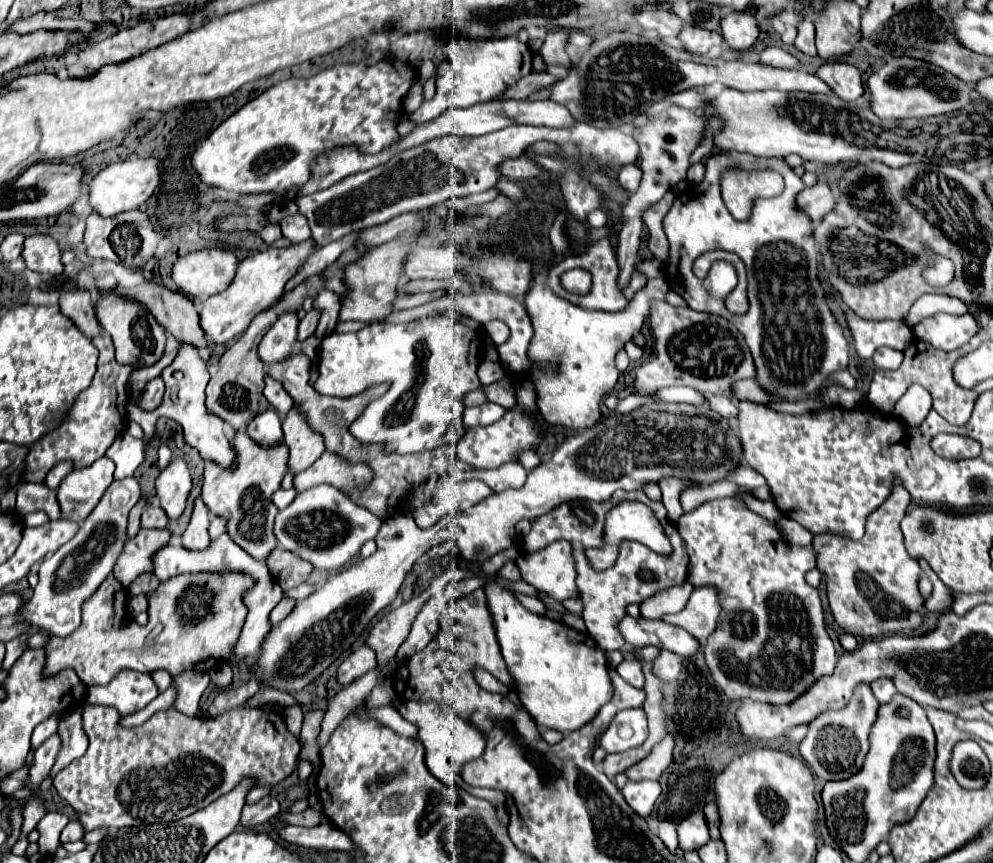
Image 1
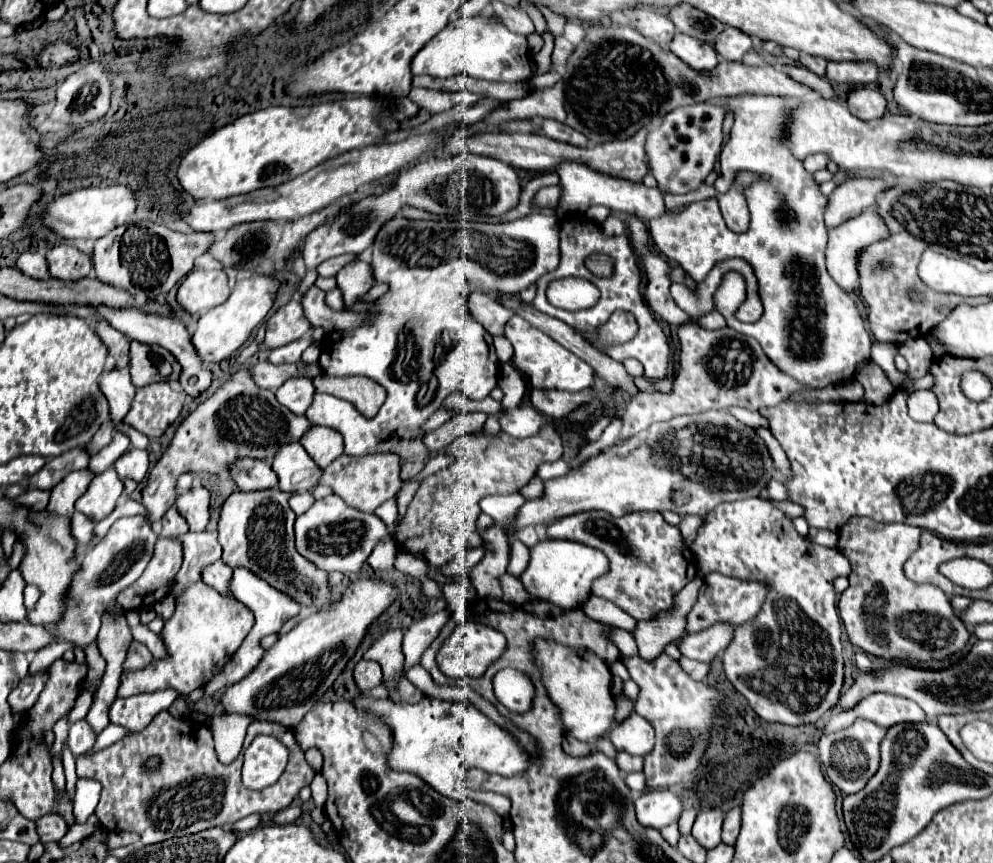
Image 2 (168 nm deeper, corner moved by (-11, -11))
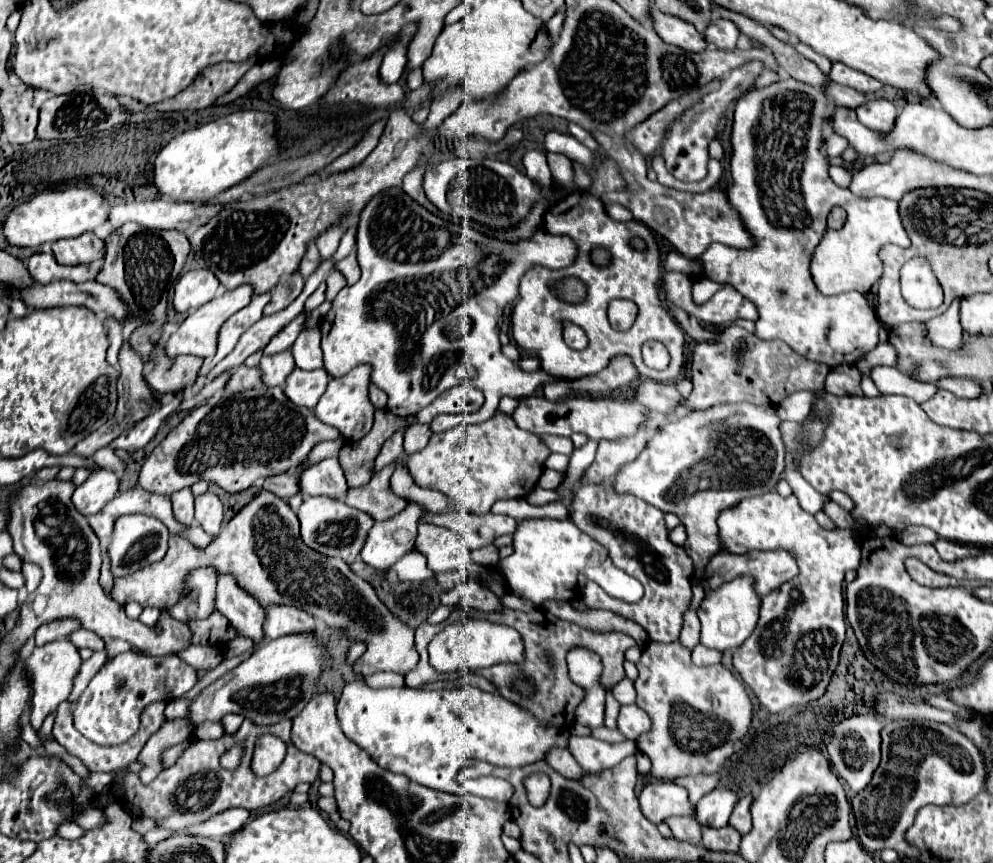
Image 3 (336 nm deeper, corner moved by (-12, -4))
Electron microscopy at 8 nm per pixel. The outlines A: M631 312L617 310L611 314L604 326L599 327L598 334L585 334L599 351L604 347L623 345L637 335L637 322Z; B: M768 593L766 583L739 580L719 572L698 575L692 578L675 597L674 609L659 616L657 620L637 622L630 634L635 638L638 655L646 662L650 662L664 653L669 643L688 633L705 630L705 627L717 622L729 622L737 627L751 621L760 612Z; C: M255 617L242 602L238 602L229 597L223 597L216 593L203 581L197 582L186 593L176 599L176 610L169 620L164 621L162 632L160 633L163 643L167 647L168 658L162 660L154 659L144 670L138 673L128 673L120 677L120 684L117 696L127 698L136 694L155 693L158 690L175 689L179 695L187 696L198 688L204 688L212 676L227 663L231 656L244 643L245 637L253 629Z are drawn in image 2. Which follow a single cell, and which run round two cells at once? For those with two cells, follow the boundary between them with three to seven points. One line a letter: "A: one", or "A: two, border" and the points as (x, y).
A: one
B: two, border (703, 576), (694, 604), (686, 615), (685, 631), (687, 633)
C: one

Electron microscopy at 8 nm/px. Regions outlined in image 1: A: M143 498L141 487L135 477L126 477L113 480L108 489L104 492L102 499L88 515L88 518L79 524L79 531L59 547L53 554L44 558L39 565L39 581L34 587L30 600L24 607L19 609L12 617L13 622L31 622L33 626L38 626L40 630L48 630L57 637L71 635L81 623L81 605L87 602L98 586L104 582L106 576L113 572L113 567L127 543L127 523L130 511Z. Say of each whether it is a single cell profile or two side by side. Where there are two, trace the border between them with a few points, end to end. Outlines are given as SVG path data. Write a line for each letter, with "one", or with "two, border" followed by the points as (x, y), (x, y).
A: one

